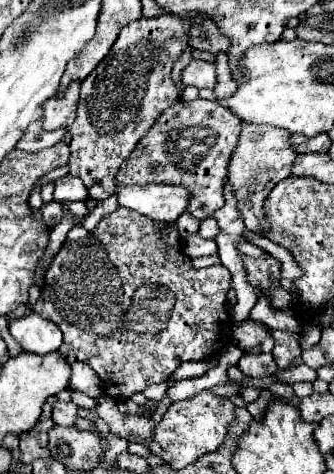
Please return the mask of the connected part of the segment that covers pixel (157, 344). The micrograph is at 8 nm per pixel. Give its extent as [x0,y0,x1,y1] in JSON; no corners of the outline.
[35,208,231,400]

